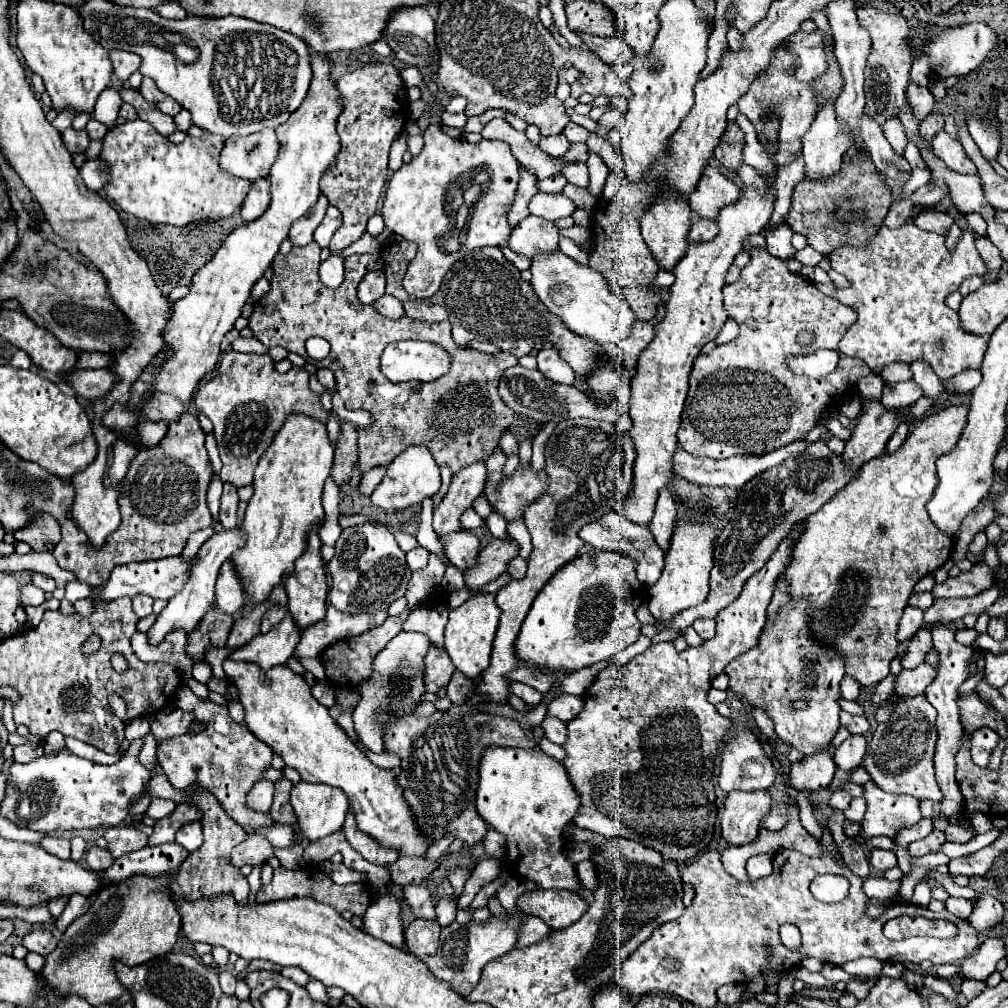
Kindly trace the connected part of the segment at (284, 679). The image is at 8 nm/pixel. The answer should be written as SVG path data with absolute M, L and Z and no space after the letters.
M230 658L224 662L224 672L240 690L248 730L282 756L286 766L298 770L304 782L324 782L340 788L350 800L356 826L380 846L396 850L402 856L426 856L432 840L418 830L412 808L394 772L378 768L368 760L356 742L346 736L344 728L328 714L328 708L314 700L302 676L294 674L288 666L274 666L263 673L256 664L234 662Z

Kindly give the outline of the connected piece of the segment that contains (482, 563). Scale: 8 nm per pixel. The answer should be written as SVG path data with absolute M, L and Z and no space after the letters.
M492 538L490 544L478 554L478 566L470 568L470 572L464 574L466 586L476 590L482 588L484 584L496 580L500 574L506 572L506 564L518 556L518 542L514 538Z

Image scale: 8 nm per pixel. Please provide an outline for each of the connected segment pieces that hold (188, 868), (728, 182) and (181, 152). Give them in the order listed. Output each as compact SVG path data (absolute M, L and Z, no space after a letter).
M188 788L188 790L194 792L194 800L190 800L190 802L196 804L198 808L202 808L202 812L204 812L204 818L202 818L204 844L196 852L188 854L186 862L176 872L176 882L180 886L182 896L188 900L196 900L200 896L214 898L222 892L234 892L236 900L246 902L248 894L250 894L248 880L244 878L244 874L238 868L234 868L230 864L230 852L236 844L240 844L246 838L246 832L222 810L216 796L212 796L208 790L204 790L204 788Z
M714 166L704 168L704 176L700 178L696 190L688 196L688 204L696 216L706 220L718 218L718 208L724 208L726 204L732 204L738 200L740 188L736 182L728 176L724 176Z
M144 120L124 122L104 136L104 148L100 158L110 164L110 184L102 190L110 200L114 200L124 212L148 220L152 224L172 224L172 226L186 226L190 222L200 220L220 220L232 216L236 210L242 208L246 192L250 190L250 180L242 180L238 176L230 176L218 168L218 156L224 148L224 138L214 134L204 134L202 138L186 138L182 144L172 144L166 136L158 134L154 126L146 124Z

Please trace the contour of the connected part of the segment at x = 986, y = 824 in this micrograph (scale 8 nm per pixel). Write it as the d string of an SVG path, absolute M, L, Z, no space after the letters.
M975 814L971 818L971 825L977 831L977 833L985 833L994 828L994 826L992 826L991 817L986 816L986 814Z

